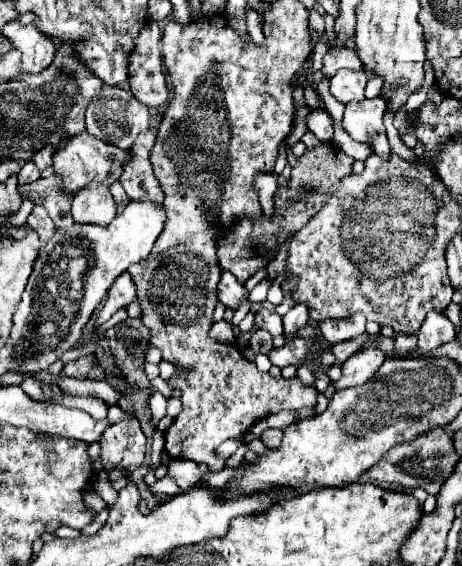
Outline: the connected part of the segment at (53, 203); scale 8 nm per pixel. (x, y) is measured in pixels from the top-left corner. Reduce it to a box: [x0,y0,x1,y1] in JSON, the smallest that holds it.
[17,177,73,229]

